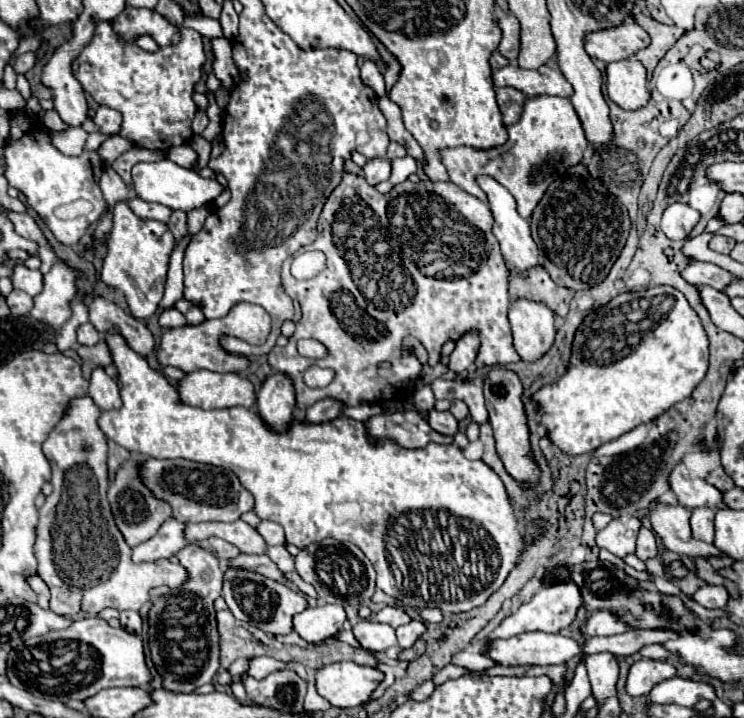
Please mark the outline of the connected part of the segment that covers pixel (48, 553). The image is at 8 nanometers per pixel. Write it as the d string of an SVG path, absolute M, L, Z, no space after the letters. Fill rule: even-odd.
M73 398L69 404L69 414L43 444L43 452L53 468L53 492L39 510L35 544L39 576L55 588L77 588L83 596L81 610L87 614L95 616L103 608L139 610L149 600L151 588L163 584L177 588L187 580L187 572L169 560L141 564L131 560L131 548L119 532L107 502L107 438L97 426L101 410L91 398ZM83 440L91 440L91 452L79 448Z

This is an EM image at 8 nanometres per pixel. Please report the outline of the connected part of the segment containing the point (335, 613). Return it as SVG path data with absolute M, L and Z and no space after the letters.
M323 604L321 608L307 608L299 616L295 616L293 626L295 632L307 642L321 642L333 636L345 622L345 608L339 604Z

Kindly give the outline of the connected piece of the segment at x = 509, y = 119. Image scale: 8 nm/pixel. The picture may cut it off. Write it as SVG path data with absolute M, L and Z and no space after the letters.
M495 88L495 94L497 94L499 110L503 114L503 124L505 126L515 124L515 120L519 120L519 112L525 96L521 92L515 92L513 88Z

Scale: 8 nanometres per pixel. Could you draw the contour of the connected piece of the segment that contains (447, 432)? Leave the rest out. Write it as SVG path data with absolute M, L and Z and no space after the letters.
M437 410L429 412L429 426L443 436L455 436L459 430L459 422L455 420L455 416L451 416L451 412L437 412Z

